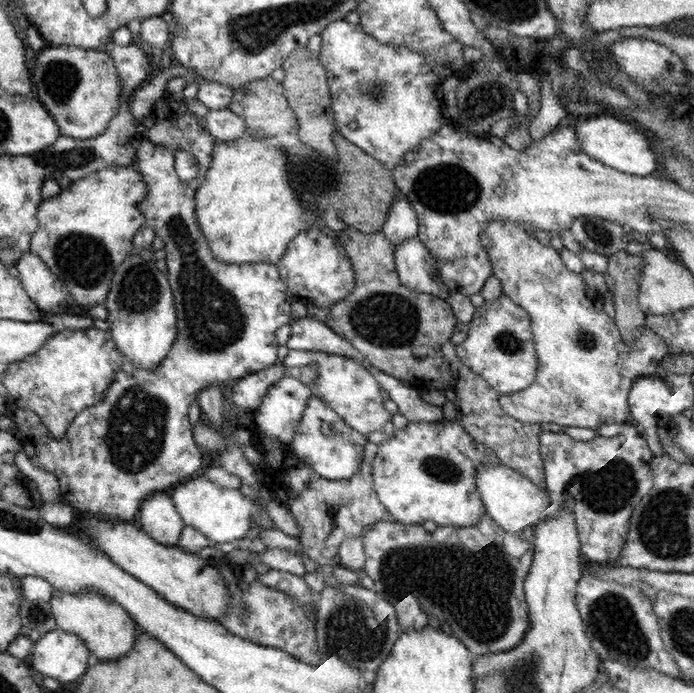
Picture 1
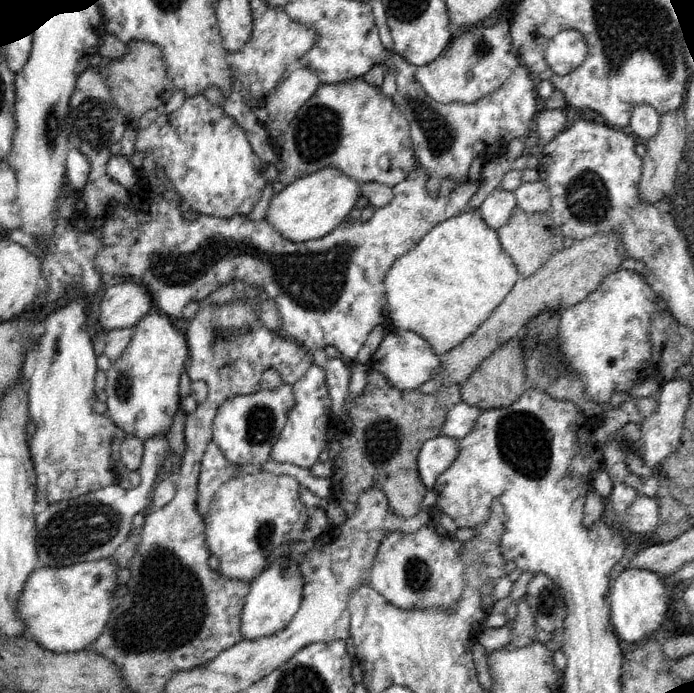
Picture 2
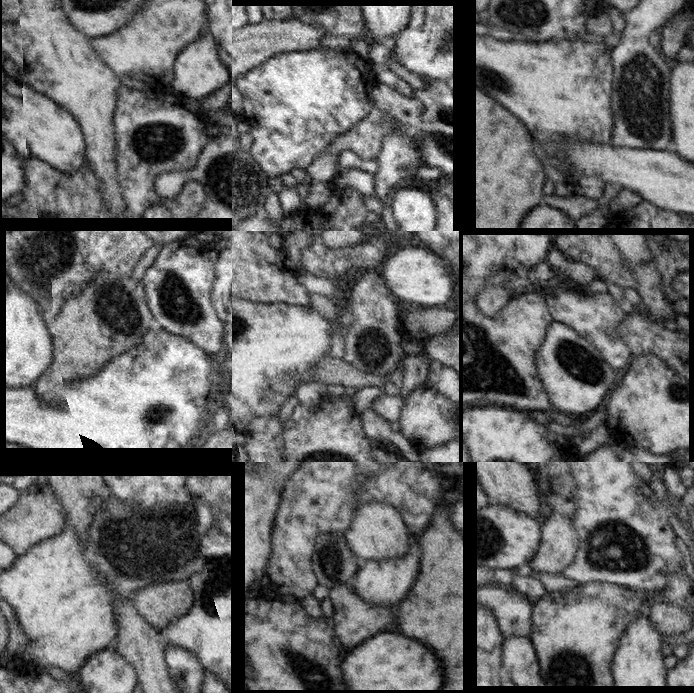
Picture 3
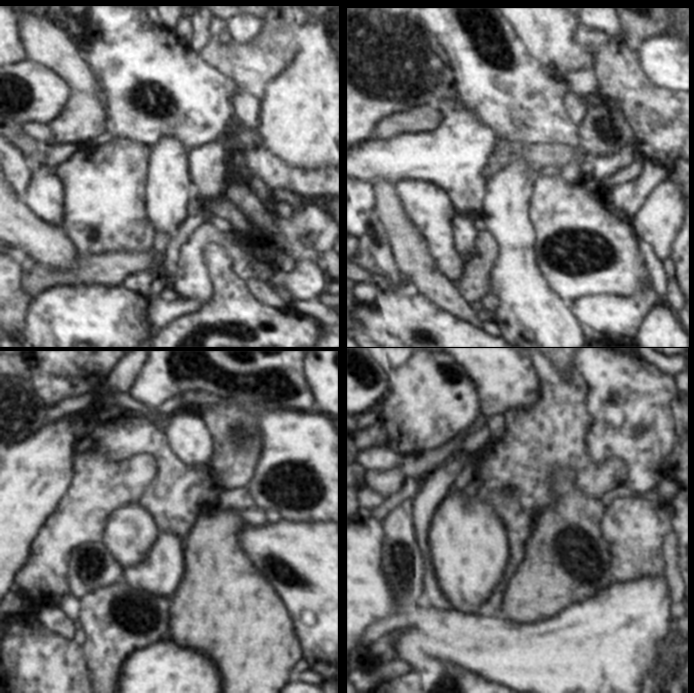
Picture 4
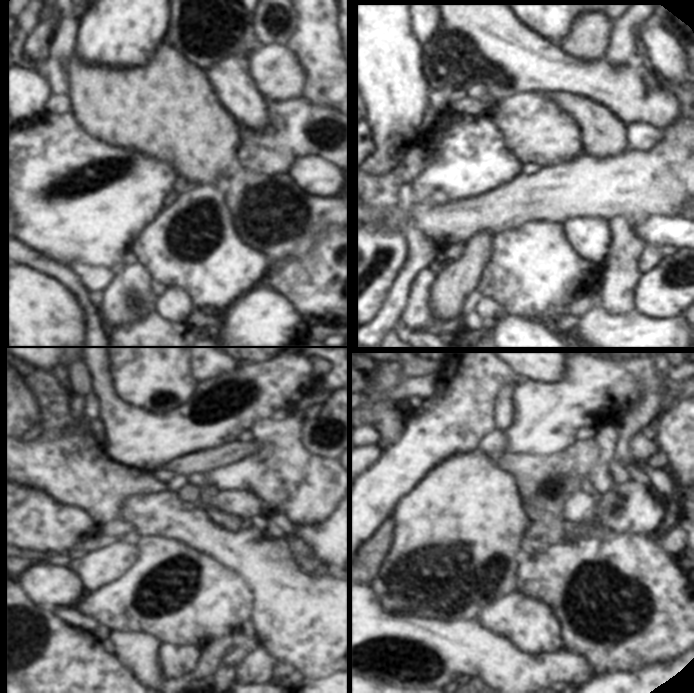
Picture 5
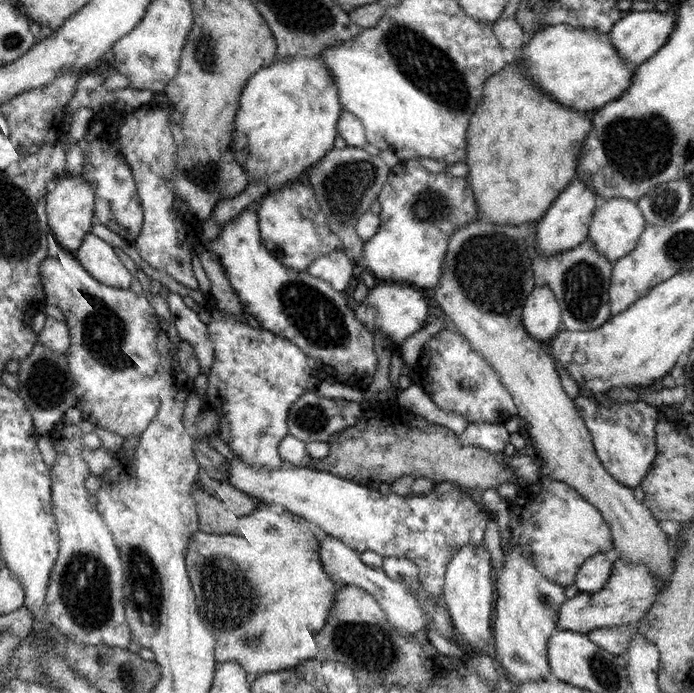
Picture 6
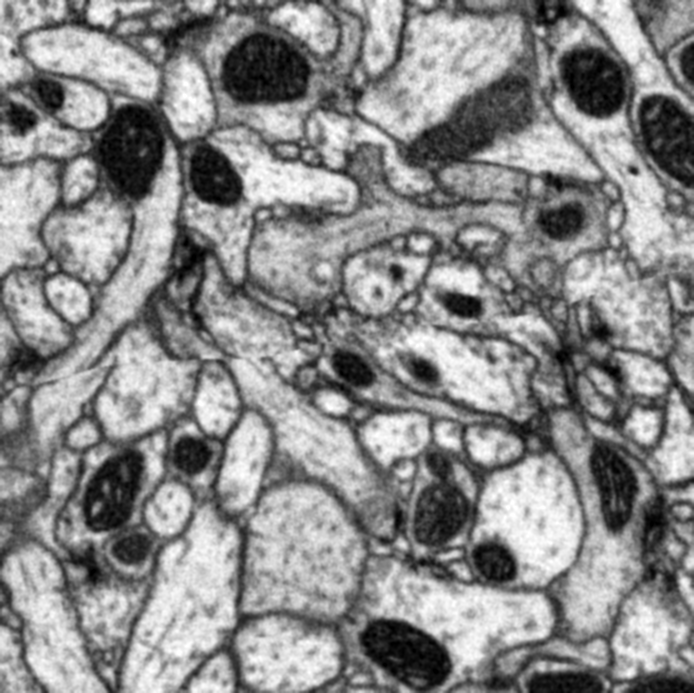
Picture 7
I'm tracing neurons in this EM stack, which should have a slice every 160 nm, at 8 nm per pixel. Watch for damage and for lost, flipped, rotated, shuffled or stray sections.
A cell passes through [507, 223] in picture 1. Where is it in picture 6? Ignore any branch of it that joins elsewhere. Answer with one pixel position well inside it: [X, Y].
[99, 258]

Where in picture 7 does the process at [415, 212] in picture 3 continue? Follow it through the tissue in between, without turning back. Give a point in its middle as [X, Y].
[217, 406]

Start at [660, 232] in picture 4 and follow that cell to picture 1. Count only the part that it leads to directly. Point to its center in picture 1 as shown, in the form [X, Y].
[666, 287]

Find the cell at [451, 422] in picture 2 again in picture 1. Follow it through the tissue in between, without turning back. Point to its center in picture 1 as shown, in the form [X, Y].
[402, 223]

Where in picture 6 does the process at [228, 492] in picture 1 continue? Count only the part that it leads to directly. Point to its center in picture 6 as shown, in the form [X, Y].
[419, 208]

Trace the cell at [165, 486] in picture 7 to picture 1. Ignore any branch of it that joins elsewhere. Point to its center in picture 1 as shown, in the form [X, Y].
[109, 632]

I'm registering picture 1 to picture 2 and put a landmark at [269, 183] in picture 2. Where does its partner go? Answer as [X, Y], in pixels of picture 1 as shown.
[107, 326]

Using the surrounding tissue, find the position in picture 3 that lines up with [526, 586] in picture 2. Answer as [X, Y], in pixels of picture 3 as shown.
[350, 374]

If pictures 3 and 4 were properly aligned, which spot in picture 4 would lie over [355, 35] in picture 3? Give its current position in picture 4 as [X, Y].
[132, 271]

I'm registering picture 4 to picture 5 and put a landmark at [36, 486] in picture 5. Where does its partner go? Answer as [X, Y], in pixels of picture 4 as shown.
[601, 413]

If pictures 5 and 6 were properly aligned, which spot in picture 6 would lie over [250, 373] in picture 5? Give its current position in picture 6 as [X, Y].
[339, 320]

